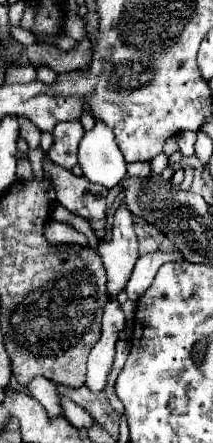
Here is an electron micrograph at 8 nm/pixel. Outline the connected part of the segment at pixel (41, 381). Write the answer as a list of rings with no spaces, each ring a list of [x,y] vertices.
[[[39,376],[39,378],[31,380],[31,384],[27,384],[27,390],[29,390],[29,394],[31,394],[33,398],[37,398],[37,400],[45,406],[45,410],[47,410],[49,416],[53,416],[53,418],[55,418],[55,416],[61,416],[59,392],[57,392],[57,388],[53,386],[51,380]]]

